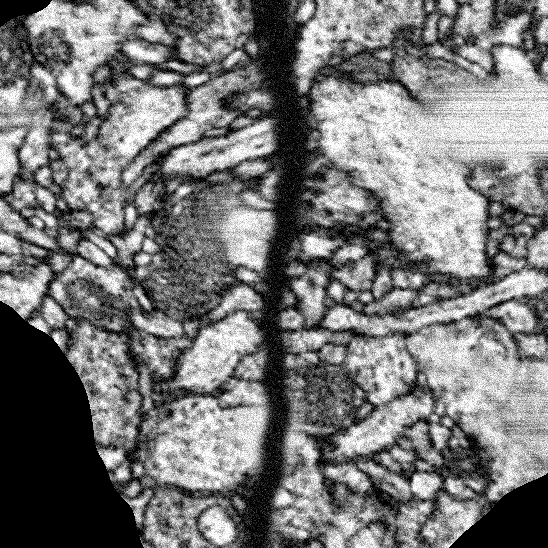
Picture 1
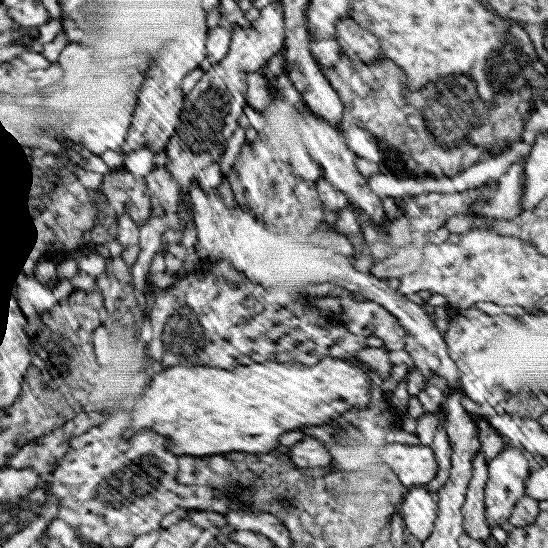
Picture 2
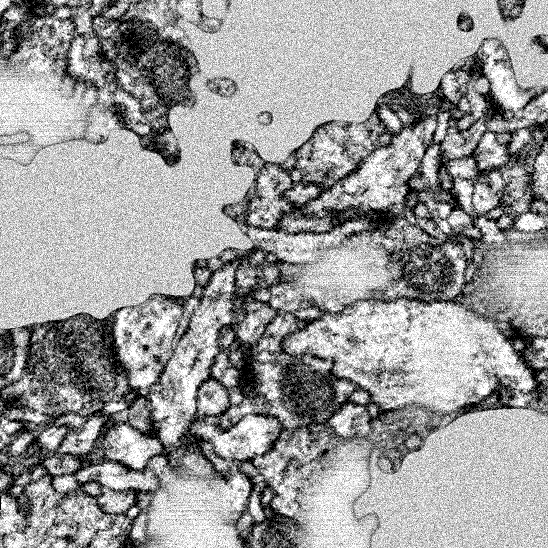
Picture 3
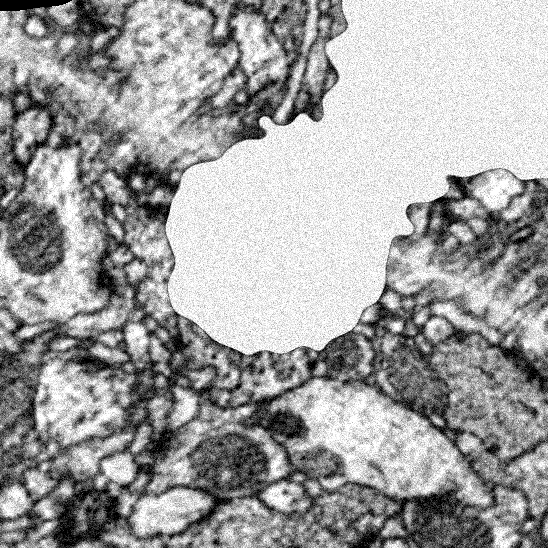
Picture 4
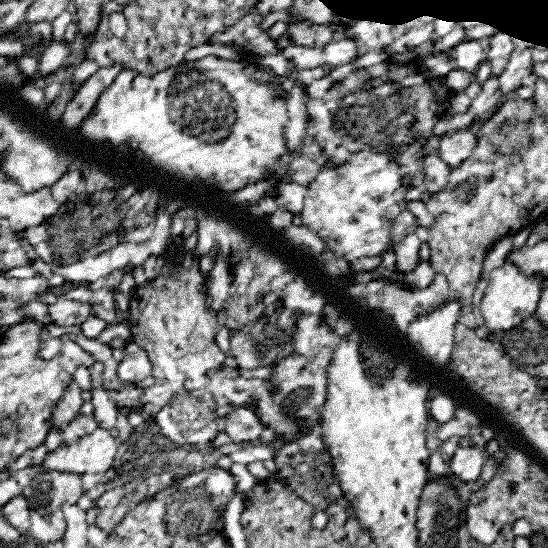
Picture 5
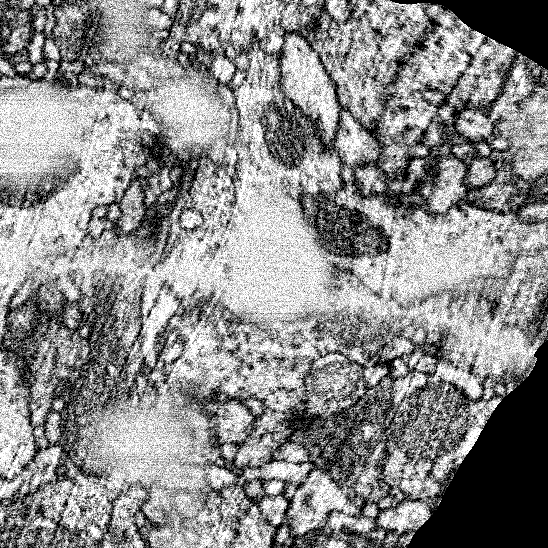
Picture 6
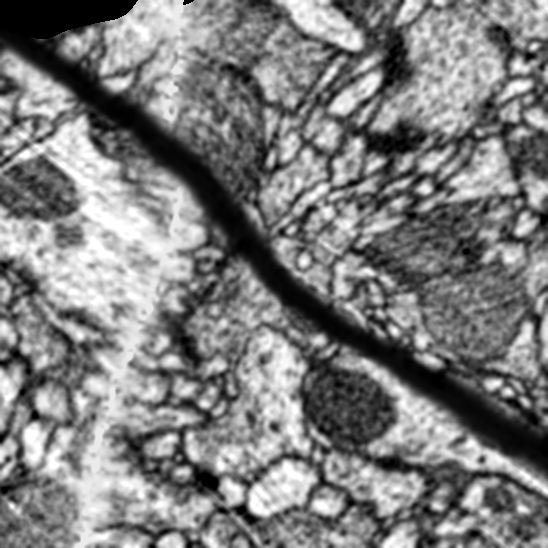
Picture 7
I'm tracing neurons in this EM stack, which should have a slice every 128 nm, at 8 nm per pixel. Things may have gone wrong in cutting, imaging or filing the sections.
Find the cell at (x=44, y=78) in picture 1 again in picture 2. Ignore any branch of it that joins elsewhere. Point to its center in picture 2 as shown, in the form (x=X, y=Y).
(x=33, y=101)

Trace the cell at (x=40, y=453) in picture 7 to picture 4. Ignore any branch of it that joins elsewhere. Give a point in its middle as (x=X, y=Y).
(x=12, y=502)

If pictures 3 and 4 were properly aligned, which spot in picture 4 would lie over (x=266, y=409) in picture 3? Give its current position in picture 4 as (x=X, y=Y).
(x=175, y=485)

